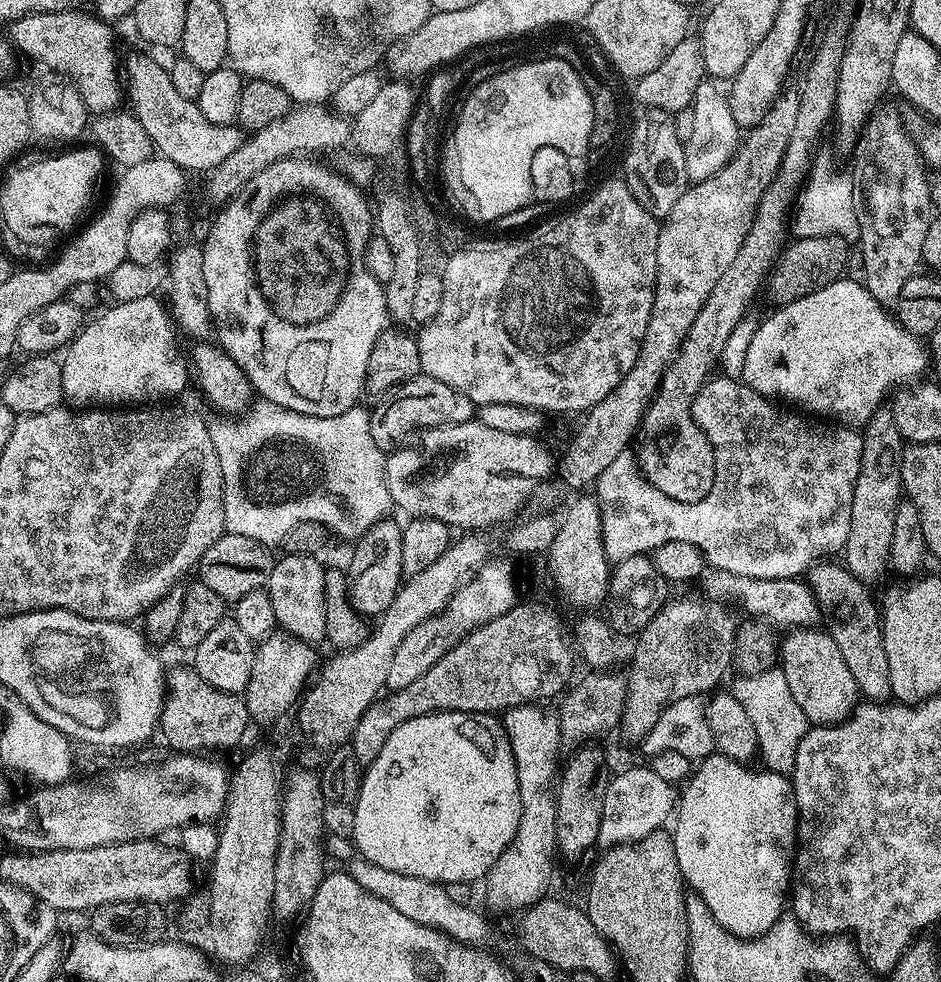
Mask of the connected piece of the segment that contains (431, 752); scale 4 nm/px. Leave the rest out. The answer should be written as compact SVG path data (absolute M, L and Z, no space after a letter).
M429 712L410 718L410 722L402 722L398 730L386 738L384 744L375 749L376 757L372 760L369 768L365 767L360 781L360 793L354 801L354 828L350 837L355 845L355 851L375 866L383 869L398 871L399 874L414 875L415 878L432 880L441 885L450 882L466 882L472 884L476 879L487 877L492 863L506 850L518 830L518 818L520 817L520 787L516 777L514 766L514 754L512 743L503 723L495 715L487 712Z

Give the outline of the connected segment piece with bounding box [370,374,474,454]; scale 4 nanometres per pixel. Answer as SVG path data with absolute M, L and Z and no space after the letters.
M423 374L393 388L377 404L380 405L376 409L373 407L370 412L370 434L385 454L391 454L401 447L411 432L416 434L421 430L441 428L447 424L461 424L474 416L474 406L466 394L446 386L446 382L438 382L438 378Z

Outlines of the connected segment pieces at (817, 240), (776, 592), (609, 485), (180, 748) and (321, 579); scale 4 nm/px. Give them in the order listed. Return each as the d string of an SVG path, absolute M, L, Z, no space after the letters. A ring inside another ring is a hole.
M801 236L793 241L781 251L766 280L766 292L768 288L768 296L776 306L806 298L806 294L830 286L845 275L844 267L848 264L848 244L844 236Z
M708 570L700 577L699 587L704 587L704 592L709 596L709 601L720 606L737 604L744 611L743 615L765 621L780 630L808 630L813 627L815 620L821 619L820 607L816 605L816 599L812 597L812 590L803 579L793 578L790 580L759 580L758 578L746 578L738 574L730 574L726 570Z
M720 374L709 379L707 384L700 387L700 392L692 403L692 417L697 426L706 434L710 446L714 450L714 486L706 498L702 498L693 504L674 502L674 498L666 498L662 490L658 490L645 478L640 471L637 457L631 451L624 451L602 470L594 485L594 495L600 504L600 518L602 522L602 542L609 561L619 562L626 558L634 558L650 554L650 538L658 536L724 536L724 538L738 538L738 540L750 540L750 548L766 548L766 550L816 550L824 557L835 557L835 554L843 553L846 534L850 534L850 502L854 502L854 482L858 478L858 466L862 466L862 435L857 429L847 427L835 422L825 422L820 418L809 418L804 414L792 412L776 412L777 405L769 397L759 396L749 384L741 382L727 374Z
M191 666L185 668L171 668L169 667L166 672L166 691L163 696L163 708L160 711L160 723L158 725L159 735L164 735L164 740L169 744L171 751L176 754L200 754L205 750L212 750L208 748L228 748L231 744L236 744L244 736L244 731L247 730L248 724L250 725L250 717L248 715L248 705L244 703L243 695L235 692L227 692L226 690L218 690L214 686L210 686L210 682L206 682L196 672L196 669Z
M284 554L273 563L266 591L270 594L270 602L274 605L274 618L281 629L307 641L313 646L319 645L319 640L325 639L326 630L326 568L319 564L316 556L298 556Z

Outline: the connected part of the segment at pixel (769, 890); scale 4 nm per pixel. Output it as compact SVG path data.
M713 754L710 756L704 757L703 760L699 761L695 765L694 771L691 776L688 777L686 783L683 785L682 791L678 796L678 807L674 813L674 825L676 824L676 829L671 829L670 835L672 841L674 842L674 854L678 858L678 866L680 867L680 872L684 876L684 883L695 895L701 896L706 902L706 906L710 910L710 914L714 914L714 918L719 922L722 927L725 928L730 934L737 936L739 940L754 940L758 936L763 936L764 933L770 930L770 926L774 926L774 922L780 920L780 913L785 911L786 908L786 897L790 892L790 881L792 878L792 858L796 851L796 795L792 789L791 779L785 773L782 772L770 772L767 770L759 770L760 772L754 772L752 769L748 768L745 763L742 763L739 760L732 760L728 756L721 756L719 754Z

